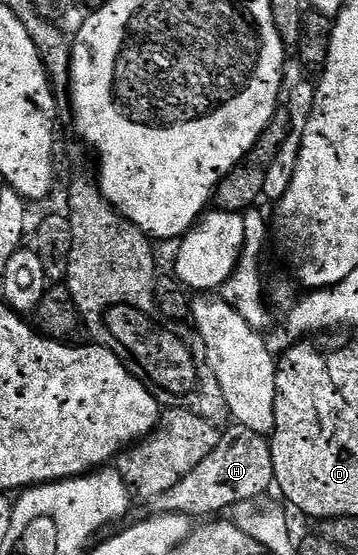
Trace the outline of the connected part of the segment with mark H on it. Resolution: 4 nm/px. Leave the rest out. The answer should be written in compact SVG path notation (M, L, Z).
M232 425L232 428L221 434L218 445L214 445L214 449L210 453L210 457L203 459L198 466L190 469L190 473L186 473L186 477L182 477L182 481L178 481L178 485L174 485L174 489L166 489L166 493L162 493L162 497L154 500L154 507L160 513L178 513L179 515L187 515L189 517L197 517L196 515L208 515L204 517L216 517L219 511L227 509L235 509L239 503L252 503L259 495L264 495L268 490L273 490L276 478L274 477L274 457L272 456L272 444L267 438L258 433L254 433L254 429L246 429L239 425Z

